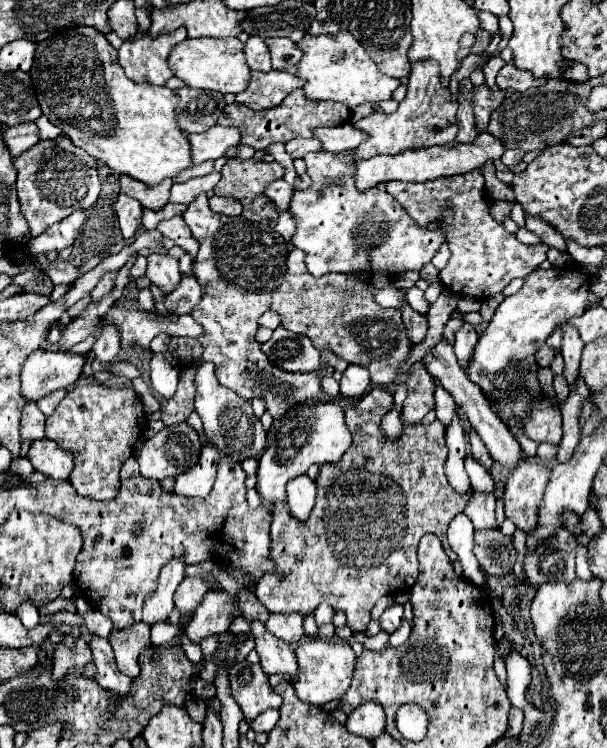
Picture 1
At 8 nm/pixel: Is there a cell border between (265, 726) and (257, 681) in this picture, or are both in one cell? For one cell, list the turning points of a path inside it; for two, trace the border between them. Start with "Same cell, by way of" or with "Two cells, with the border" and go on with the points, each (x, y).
Two cells, with the border (248, 721), (254, 720), (259, 714), (266, 712), (268, 709), (279, 709)

